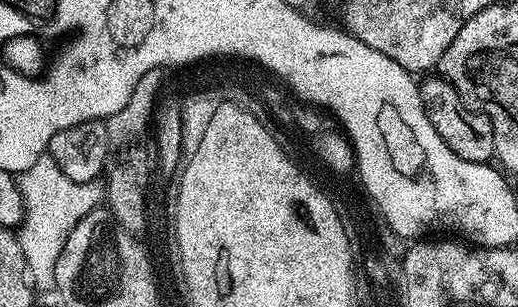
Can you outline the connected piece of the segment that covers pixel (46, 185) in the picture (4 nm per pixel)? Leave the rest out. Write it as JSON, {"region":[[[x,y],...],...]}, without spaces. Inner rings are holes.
{"region":[[[49,157],[38,158],[35,163],[31,163],[25,171],[21,172],[18,188],[22,190],[26,215],[32,215],[32,219],[36,217],[36,231],[32,225],[24,225],[20,231],[20,242],[26,258],[26,269],[35,288],[47,287],[50,289],[53,288],[56,277],[56,261],[60,261],[60,253],[64,249],[66,238],[58,229],[48,229],[48,231],[40,229],[40,219],[44,217],[44,219],[54,219],[52,223],[70,223],[75,226],[92,209],[74,207],[74,199],[82,197],[82,195],[92,197],[92,191],[89,186],[73,183],[72,180],[64,177],[53,159]]]}

